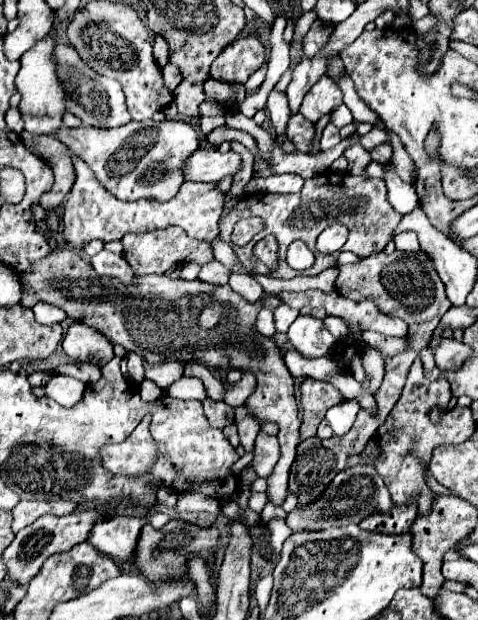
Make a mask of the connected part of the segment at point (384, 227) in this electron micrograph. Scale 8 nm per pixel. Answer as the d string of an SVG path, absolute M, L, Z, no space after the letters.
M323 172L315 178L309 178L303 186L301 192L297 194L249 194L247 198L241 198L239 204L231 210L231 214L227 218L223 218L219 222L221 226L221 238L225 238L227 242L231 242L231 230L233 224L241 218L249 218L249 216L259 216L263 218L263 222L267 224L267 228L257 234L249 244L245 246L233 246L235 252L239 254L243 266L247 272L261 272L261 274L271 274L271 270L253 256L253 244L257 240L261 240L267 234L275 234L277 242L279 242L279 262L277 262L277 278L293 278L295 270L287 266L285 262L285 250L293 240L303 240L307 242L307 246L311 248L311 252L315 252L315 264L309 268L309 274L319 274L323 270L327 270L329 266L335 264L335 256L327 256L321 254L315 248L315 240L317 236L333 222L345 224L349 228L349 240L345 244L343 250L351 250L353 254L357 254L359 258L377 254L385 248L385 244L389 240L393 240L395 230L401 222L401 214L387 202L387 194L385 194L385 182L381 178L365 178L365 176L353 176L349 172L345 174L337 174L337 172Z

